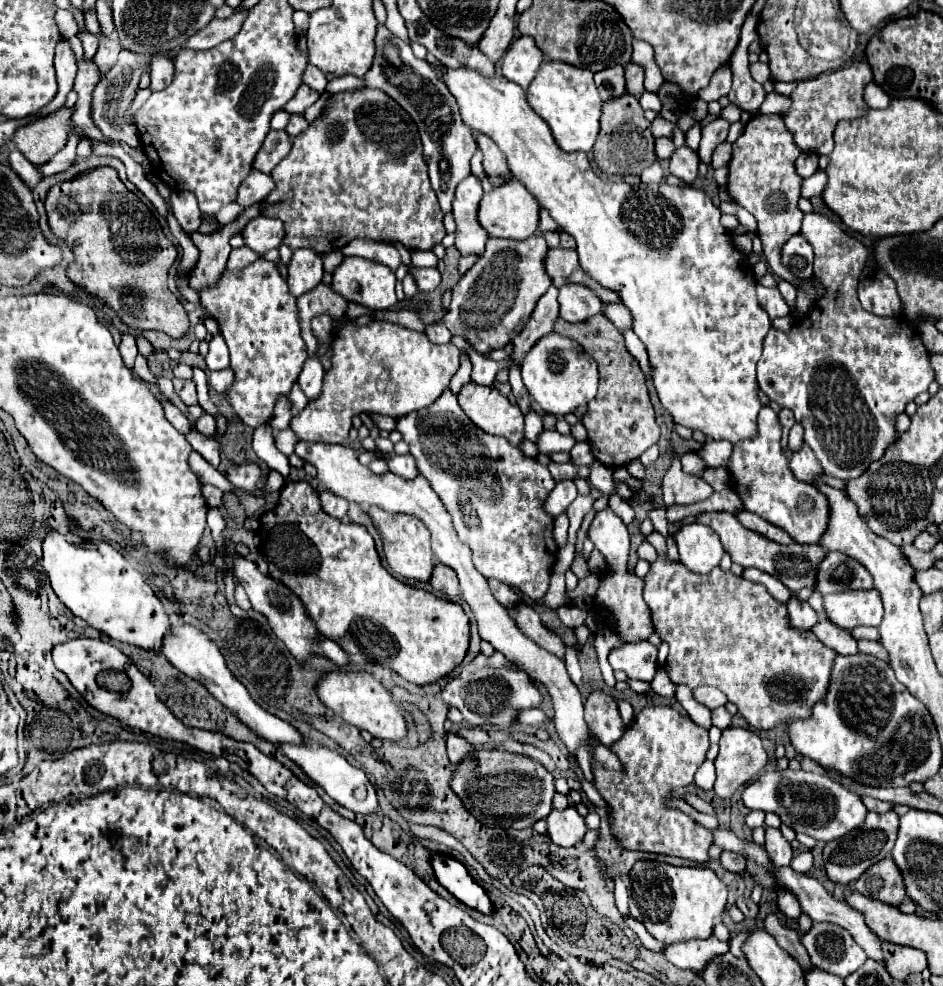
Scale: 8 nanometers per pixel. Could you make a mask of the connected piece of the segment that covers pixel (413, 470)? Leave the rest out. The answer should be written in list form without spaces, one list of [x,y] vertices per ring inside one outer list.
[[[404,454],[404,456],[390,456],[388,460],[390,472],[402,476],[402,478],[416,478],[418,476],[418,468],[416,468],[416,460],[412,454]]]

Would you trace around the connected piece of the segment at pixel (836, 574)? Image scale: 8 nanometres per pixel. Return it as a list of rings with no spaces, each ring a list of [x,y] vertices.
[[[826,552],[824,560],[818,566],[814,582],[814,590],[820,594],[860,590],[872,586],[874,582],[868,570],[842,552]]]

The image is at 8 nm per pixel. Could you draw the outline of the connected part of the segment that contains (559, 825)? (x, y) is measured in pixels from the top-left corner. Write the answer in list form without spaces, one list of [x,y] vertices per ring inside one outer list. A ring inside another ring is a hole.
[[[572,804],[566,810],[562,810],[562,812],[552,810],[548,814],[546,822],[548,822],[550,840],[554,844],[562,846],[562,848],[570,848],[570,846],[582,842],[584,834],[588,832],[584,816],[580,816],[576,806],[572,806]]]

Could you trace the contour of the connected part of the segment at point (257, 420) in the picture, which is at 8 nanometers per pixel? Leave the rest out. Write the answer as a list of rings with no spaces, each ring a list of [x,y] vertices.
[[[264,258],[254,264],[228,272],[224,270],[218,286],[200,290],[202,308],[220,322],[220,334],[230,348],[230,366],[236,374],[228,390],[228,402],[244,424],[256,428],[272,416],[280,394],[288,394],[290,380],[298,378],[306,360],[306,344],[300,336],[297,299],[290,296],[278,266]]]

